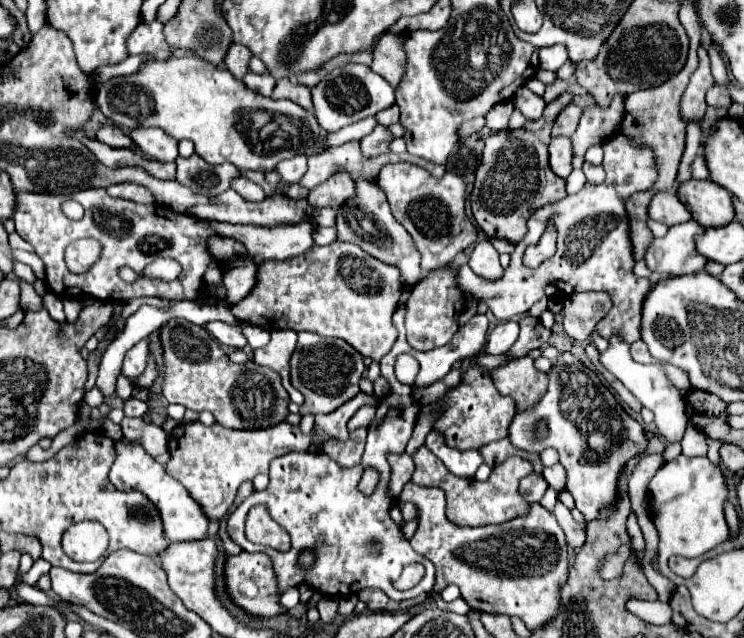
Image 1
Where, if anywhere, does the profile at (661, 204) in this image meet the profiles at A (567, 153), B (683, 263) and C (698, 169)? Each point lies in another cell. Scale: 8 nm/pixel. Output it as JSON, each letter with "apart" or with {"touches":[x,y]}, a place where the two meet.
{"A":"apart","B":{"touches":[680,222]},"C":"apart"}

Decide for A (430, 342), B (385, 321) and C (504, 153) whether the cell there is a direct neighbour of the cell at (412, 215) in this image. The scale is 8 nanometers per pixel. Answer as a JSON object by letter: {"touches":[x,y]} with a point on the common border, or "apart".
{"A":{"touches":[441,267]},"B":"apart","C":{"touches":[474,223]}}

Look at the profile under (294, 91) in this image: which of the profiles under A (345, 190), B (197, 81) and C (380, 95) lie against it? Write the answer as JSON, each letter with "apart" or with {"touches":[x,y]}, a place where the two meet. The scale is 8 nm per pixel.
{"A":"apart","B":{"touches":[293,102]},"C":{"touches":[312,100]}}

